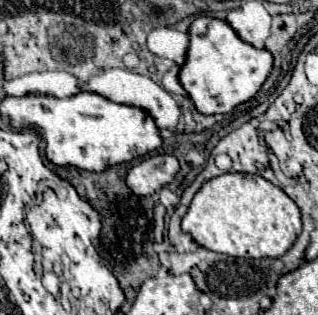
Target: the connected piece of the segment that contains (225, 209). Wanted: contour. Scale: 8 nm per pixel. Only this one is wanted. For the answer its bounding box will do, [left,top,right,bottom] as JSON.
[182,173,302,259]

